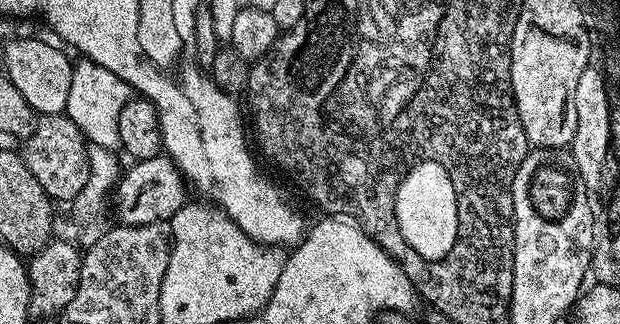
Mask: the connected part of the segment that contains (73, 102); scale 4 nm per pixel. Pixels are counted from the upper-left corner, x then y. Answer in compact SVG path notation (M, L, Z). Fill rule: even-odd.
M85 58L79 59L72 70L72 87L68 93L68 106L64 113L85 134L91 145L106 147L114 150L121 145L120 110L132 99L132 89L128 82L116 78L112 70L104 70L96 62Z

